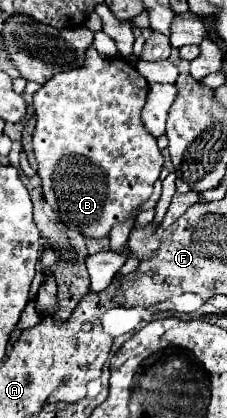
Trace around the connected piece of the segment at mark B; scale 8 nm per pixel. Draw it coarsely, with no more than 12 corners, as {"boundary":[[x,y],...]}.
{"boundary":[[127,58],[33,94],[43,198],[109,238],[163,168]]}

